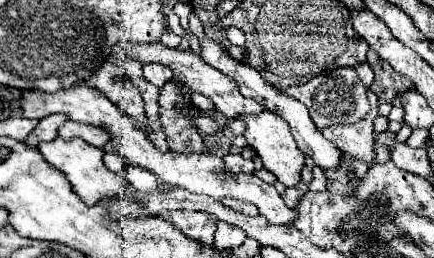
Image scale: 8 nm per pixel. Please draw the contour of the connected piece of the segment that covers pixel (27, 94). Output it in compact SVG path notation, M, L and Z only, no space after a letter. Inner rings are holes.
M83 83L71 85L69 89L59 89L55 93L45 93L39 89L25 89L25 91L21 91L21 111L23 111L23 117L27 117L27 119L43 119L51 113L65 113L71 121L95 125L95 127L109 131L115 151L121 157L125 157L127 163L155 173L167 185L177 185L177 187L183 187L191 193L203 193L213 199L229 197L229 199L237 199L237 201L255 203L259 207L259 213L271 225L293 225L293 221L297 219L297 211L285 205L285 201L281 199L281 195L277 193L277 189L273 185L261 181L255 175L233 175L233 173L223 171L223 159L219 155L207 153L207 155L195 157L195 153L173 155L171 151L167 151L167 153L157 151L155 145L149 141L149 137L143 133L143 129L139 129L139 125L135 125L133 121L127 121L127 117L123 117L123 113L119 113L119 109L115 109L115 105L107 97L103 97L103 93L99 93L97 89L91 89Z

